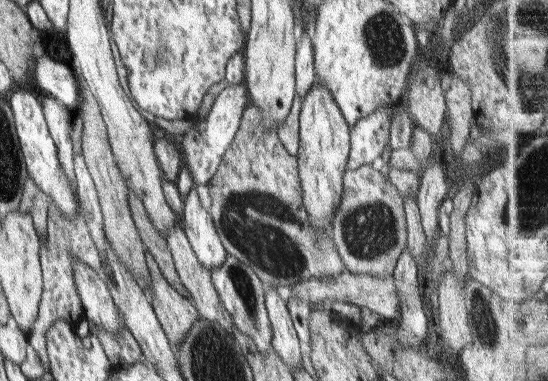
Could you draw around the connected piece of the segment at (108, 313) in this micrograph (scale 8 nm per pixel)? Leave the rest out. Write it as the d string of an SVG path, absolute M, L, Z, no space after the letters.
M73 259L75 268L75 286L81 296L81 304L85 310L85 316L89 320L103 325L103 329L111 331L115 337L121 335L119 328L119 311L116 308L109 287L105 280L97 274L87 263Z

